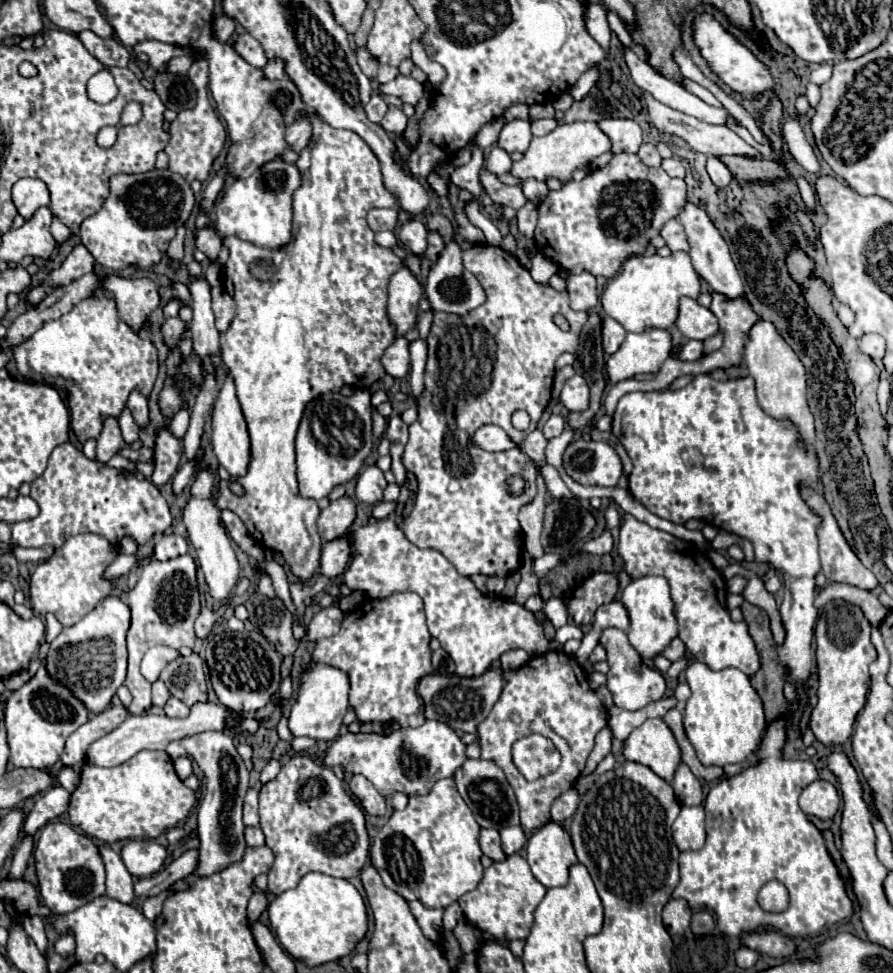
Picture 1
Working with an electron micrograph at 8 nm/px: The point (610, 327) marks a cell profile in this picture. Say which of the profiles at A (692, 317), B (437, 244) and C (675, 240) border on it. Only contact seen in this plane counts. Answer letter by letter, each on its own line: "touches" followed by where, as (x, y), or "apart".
A: apart
B: apart
C: apart

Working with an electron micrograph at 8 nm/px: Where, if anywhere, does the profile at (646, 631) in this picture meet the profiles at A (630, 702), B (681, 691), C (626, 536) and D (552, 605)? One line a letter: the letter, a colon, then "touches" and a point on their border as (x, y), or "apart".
A: touches (635, 648)
B: apart
C: touches (669, 593)
D: apart

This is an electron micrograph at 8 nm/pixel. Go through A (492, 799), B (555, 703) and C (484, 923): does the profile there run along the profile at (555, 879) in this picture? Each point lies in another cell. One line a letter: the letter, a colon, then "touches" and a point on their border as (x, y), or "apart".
A: apart
B: touches (541, 826)
C: touches (532, 873)

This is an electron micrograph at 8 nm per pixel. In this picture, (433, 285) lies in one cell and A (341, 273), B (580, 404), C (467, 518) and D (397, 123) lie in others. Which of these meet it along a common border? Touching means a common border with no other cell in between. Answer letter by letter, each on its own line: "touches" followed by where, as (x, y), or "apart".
A: apart
B: apart
C: touches (477, 281)
D: apart

